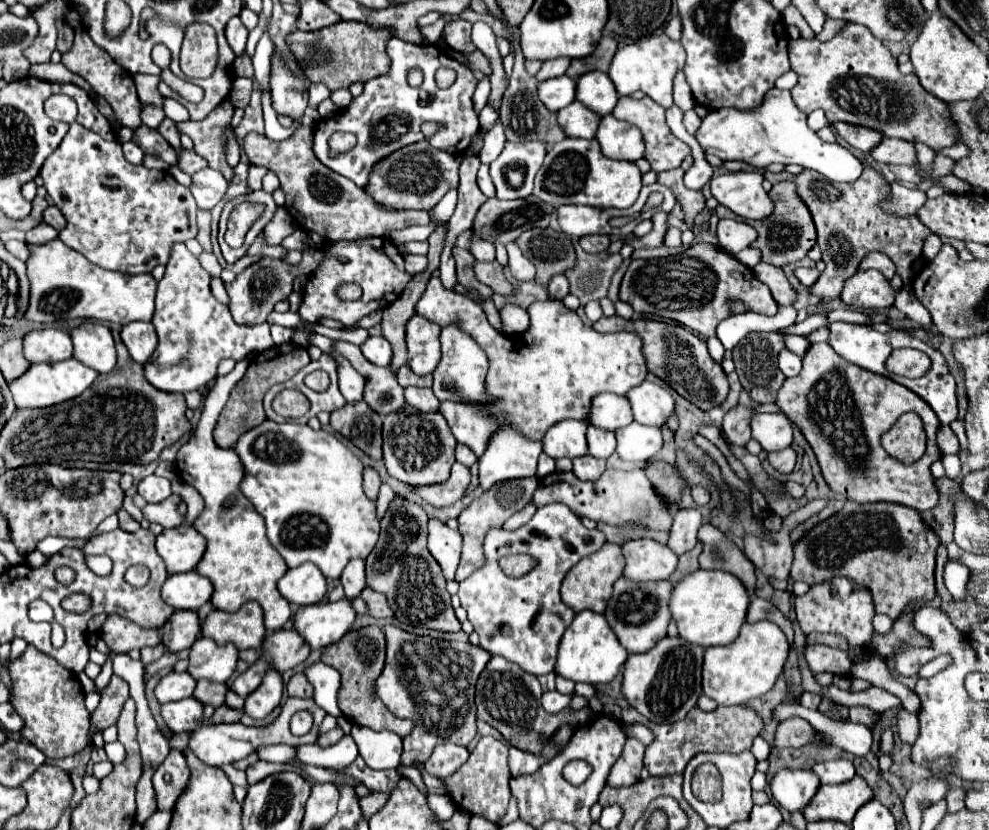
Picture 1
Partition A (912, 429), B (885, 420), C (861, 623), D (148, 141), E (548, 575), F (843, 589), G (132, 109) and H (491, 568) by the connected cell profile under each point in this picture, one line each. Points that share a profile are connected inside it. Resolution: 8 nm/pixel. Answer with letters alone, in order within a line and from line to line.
A
B
C F
D
E H
G

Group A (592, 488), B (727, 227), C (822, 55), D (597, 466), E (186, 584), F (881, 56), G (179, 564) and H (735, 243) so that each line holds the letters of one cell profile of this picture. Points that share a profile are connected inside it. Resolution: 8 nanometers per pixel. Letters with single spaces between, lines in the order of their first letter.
A
B H
C F
D
E
G

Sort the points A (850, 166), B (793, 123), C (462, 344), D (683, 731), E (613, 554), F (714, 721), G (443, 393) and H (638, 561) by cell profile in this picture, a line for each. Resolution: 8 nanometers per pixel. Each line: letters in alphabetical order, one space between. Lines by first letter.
A B
C G
D F
E
H

